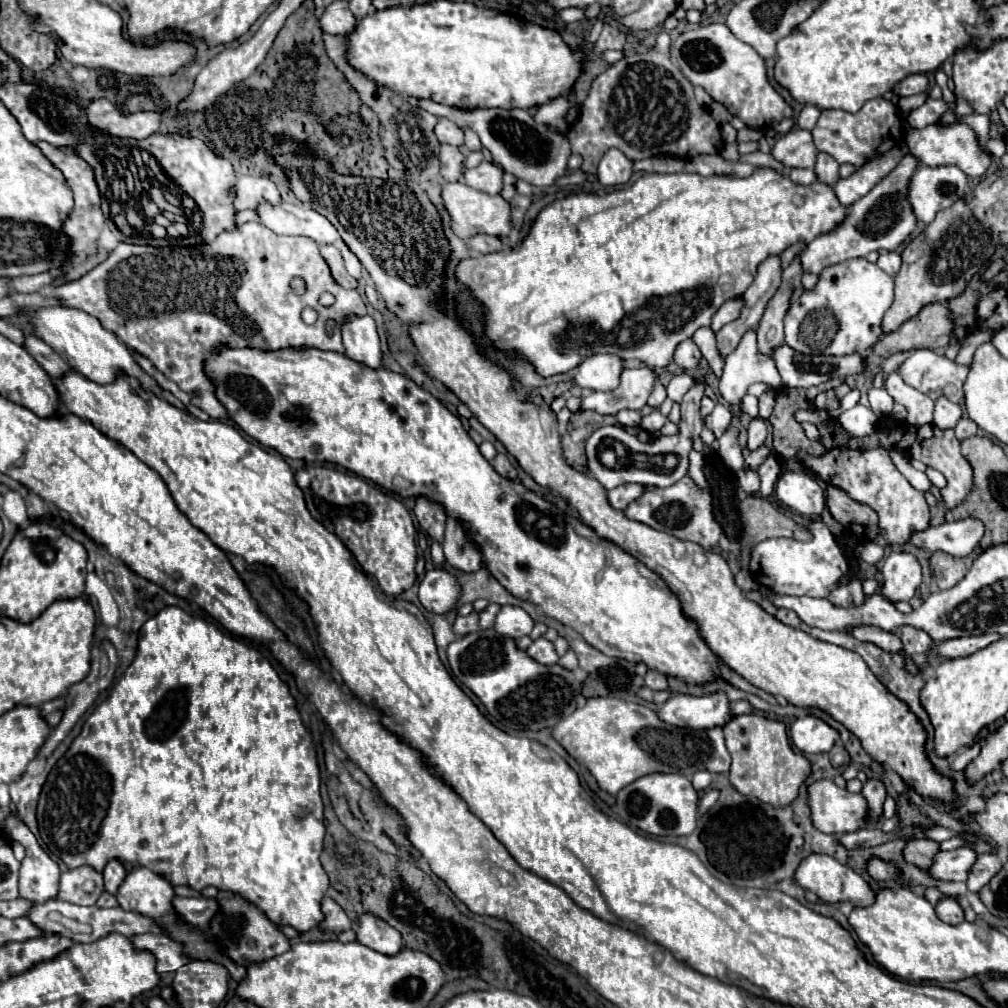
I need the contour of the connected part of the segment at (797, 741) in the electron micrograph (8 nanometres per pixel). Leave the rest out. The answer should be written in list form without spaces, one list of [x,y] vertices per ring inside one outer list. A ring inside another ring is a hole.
[[[804,716],[792,722],[790,740],[800,752],[830,752],[838,732],[816,716]]]

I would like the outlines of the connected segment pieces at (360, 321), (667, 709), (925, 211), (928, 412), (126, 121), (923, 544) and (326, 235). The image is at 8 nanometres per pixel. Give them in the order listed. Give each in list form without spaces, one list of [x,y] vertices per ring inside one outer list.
[[[348,316],[340,326],[342,342],[346,348],[346,356],[352,360],[366,364],[370,368],[380,368],[380,340],[376,332],[374,320],[366,316]]]
[[[716,692],[710,696],[674,694],[660,706],[658,718],[666,724],[674,724],[680,728],[706,730],[724,726],[732,716],[726,694]]]
[[[918,166],[908,184],[908,202],[914,216],[930,224],[938,210],[952,206],[968,192],[968,178],[958,166]]]
[[[894,370],[886,376],[886,384],[884,388],[888,390],[888,394],[894,398],[894,402],[900,402],[906,406],[908,410],[908,426],[910,430],[926,424],[926,422],[932,422],[932,412],[934,412],[934,400],[928,398],[926,394],[914,390],[912,386],[904,384],[904,380],[900,378],[900,372]]]
[[[94,100],[86,106],[88,124],[102,134],[116,138],[134,138],[144,140],[158,132],[160,114],[156,112],[140,112],[132,116],[120,114],[108,100]]]
[[[976,518],[958,522],[944,522],[940,526],[928,526],[922,532],[912,532],[910,542],[922,550],[942,550],[952,556],[968,556],[984,534],[984,526]]]
[[[262,202],[256,206],[260,224],[270,228],[276,234],[302,234],[318,242],[318,246],[334,244],[340,236],[338,230],[322,214],[308,206],[298,206],[290,202],[268,204]]]

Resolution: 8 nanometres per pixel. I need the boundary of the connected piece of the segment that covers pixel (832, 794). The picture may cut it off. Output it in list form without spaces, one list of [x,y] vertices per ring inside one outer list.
[[[818,780],[806,792],[812,824],[824,834],[854,832],[866,818],[868,806],[862,794],[838,788],[832,780]]]

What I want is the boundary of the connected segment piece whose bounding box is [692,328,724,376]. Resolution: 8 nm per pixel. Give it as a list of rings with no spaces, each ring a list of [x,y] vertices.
[[[700,328],[700,330],[696,330],[694,336],[692,336],[692,340],[696,342],[696,346],[700,348],[702,356],[704,356],[704,358],[708,360],[708,364],[712,366],[714,374],[720,376],[722,366],[724,366],[724,360],[722,360],[720,352],[718,352],[718,346],[716,346],[716,334],[712,332],[712,328]]]

